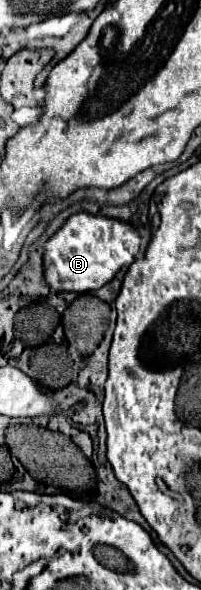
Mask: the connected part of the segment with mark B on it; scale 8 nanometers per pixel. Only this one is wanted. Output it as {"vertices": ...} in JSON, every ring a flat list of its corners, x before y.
{"vertices":[[77,213,63,225,47,243,43,251,45,281,57,291,87,293,109,283,121,267,129,267,135,261,139,249,139,233,117,219]]}

